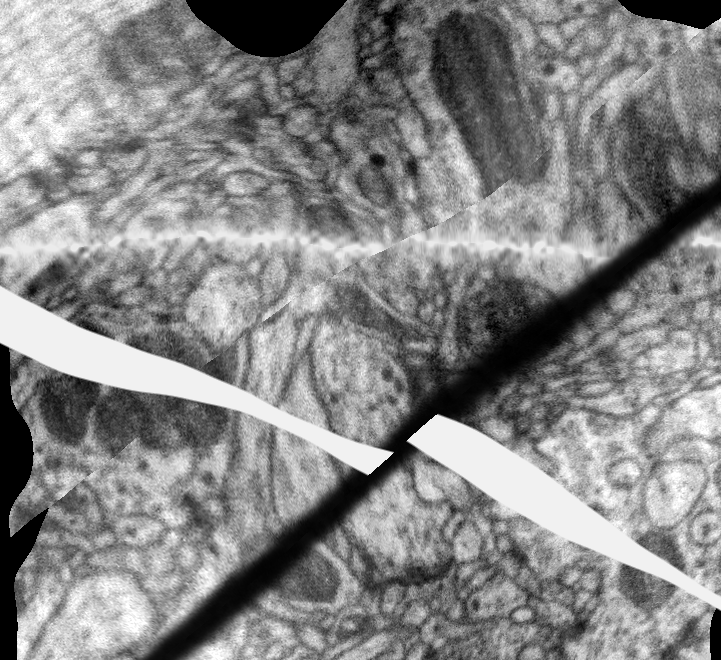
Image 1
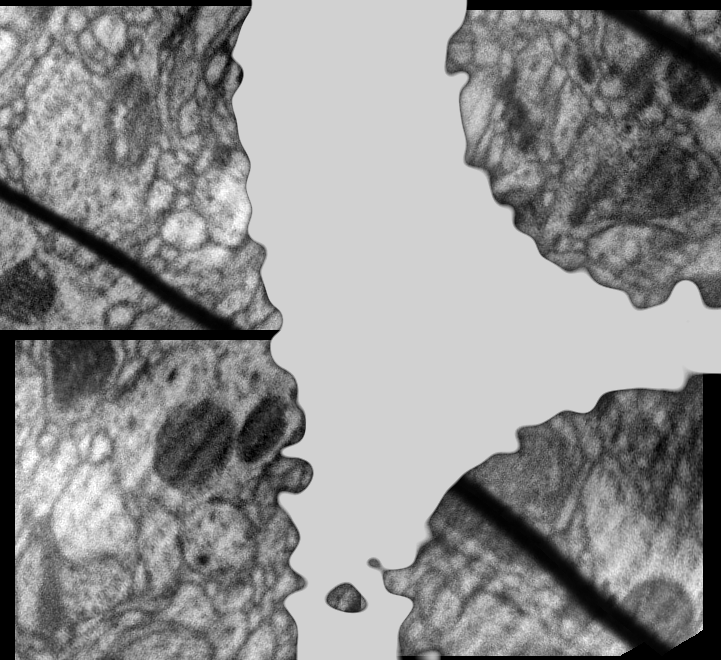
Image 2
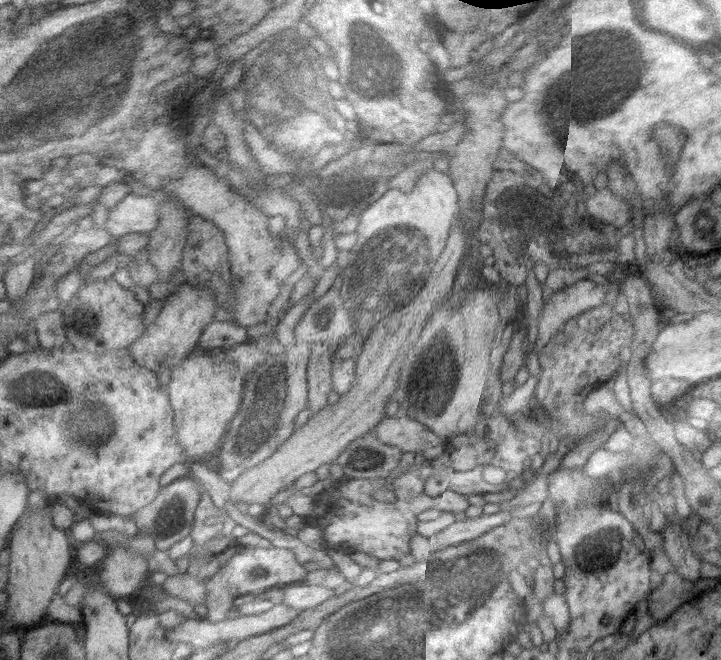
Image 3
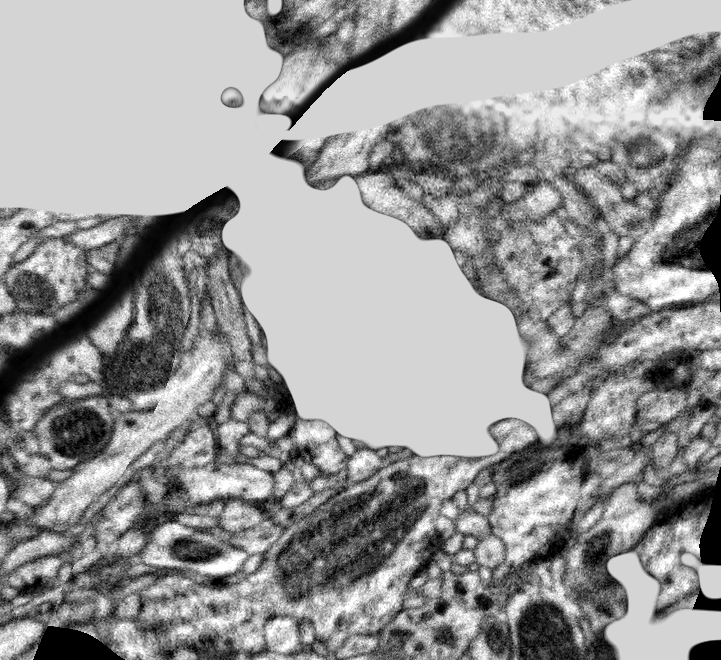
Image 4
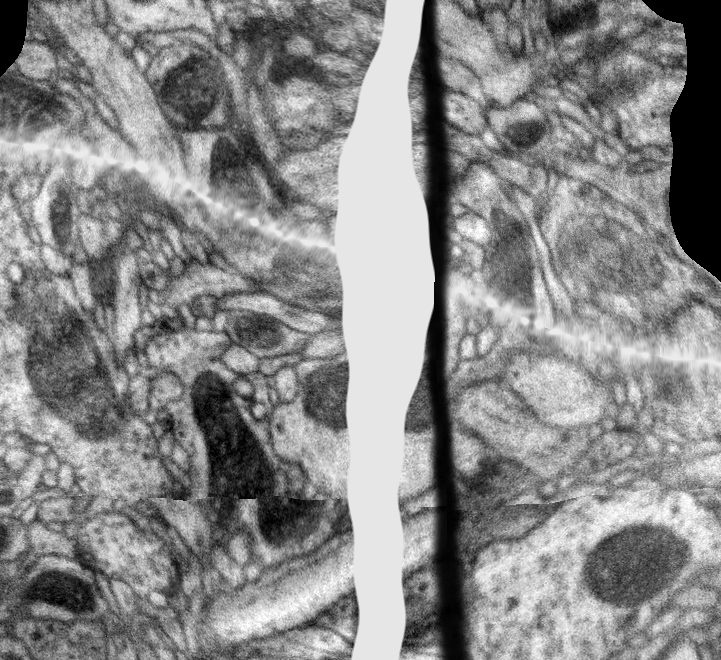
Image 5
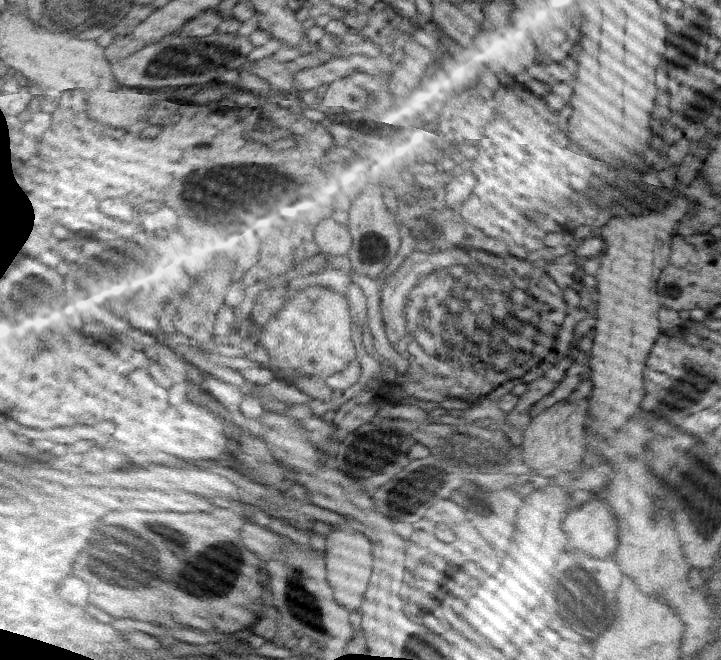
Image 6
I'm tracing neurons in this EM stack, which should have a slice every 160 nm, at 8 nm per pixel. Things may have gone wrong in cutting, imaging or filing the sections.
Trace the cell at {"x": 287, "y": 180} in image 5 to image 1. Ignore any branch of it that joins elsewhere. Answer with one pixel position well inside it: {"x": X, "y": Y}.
{"x": 309, "y": 478}

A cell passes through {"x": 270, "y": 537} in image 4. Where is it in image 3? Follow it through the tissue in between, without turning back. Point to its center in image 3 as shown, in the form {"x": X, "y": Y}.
{"x": 200, "y": 634}

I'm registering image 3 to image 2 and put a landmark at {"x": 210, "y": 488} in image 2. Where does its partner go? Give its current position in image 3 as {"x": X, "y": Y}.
{"x": 85, "y": 381}

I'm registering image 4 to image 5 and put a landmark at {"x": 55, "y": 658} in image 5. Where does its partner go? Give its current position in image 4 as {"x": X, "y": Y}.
{"x": 665, "y": 578}

